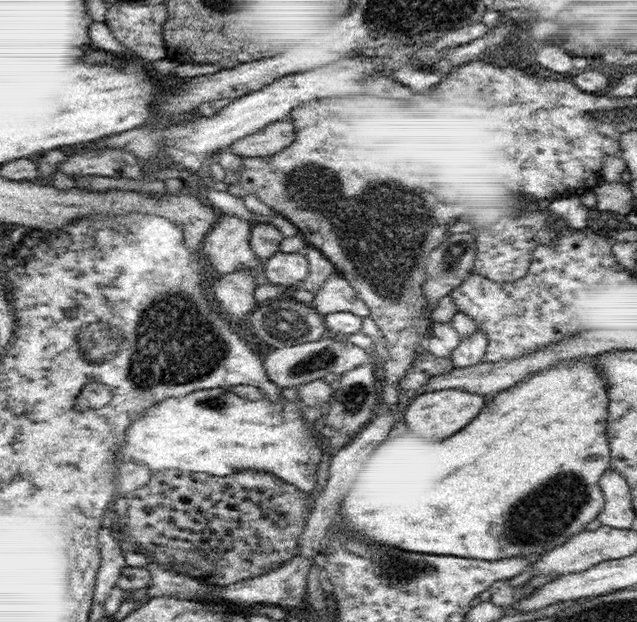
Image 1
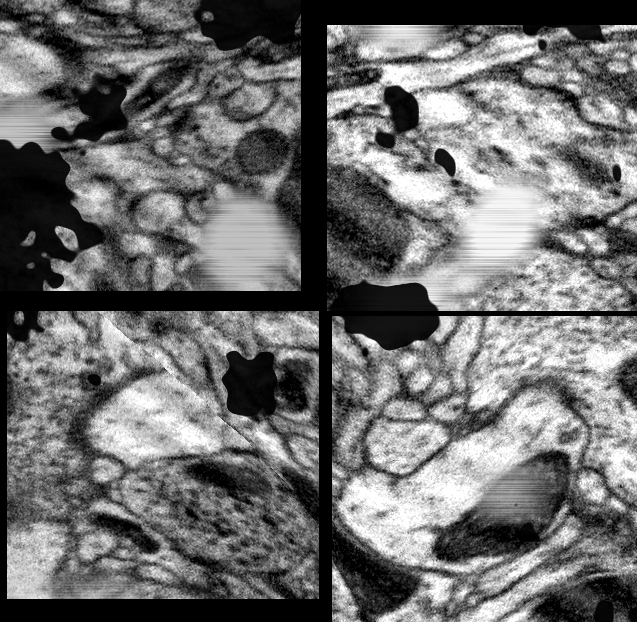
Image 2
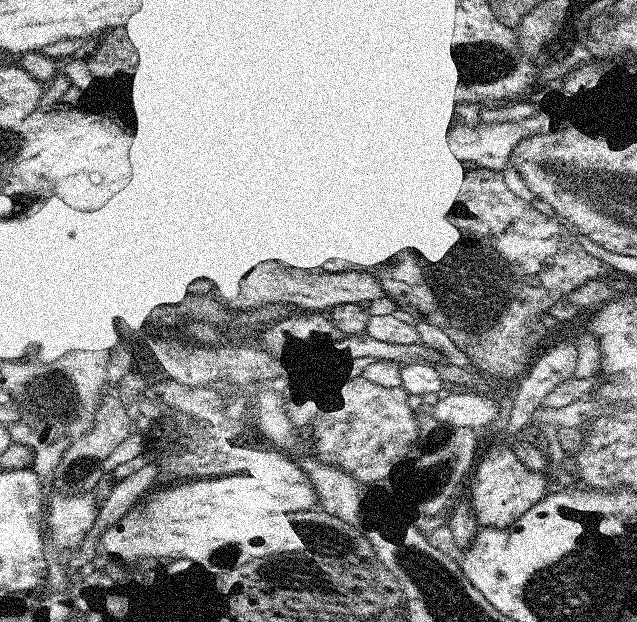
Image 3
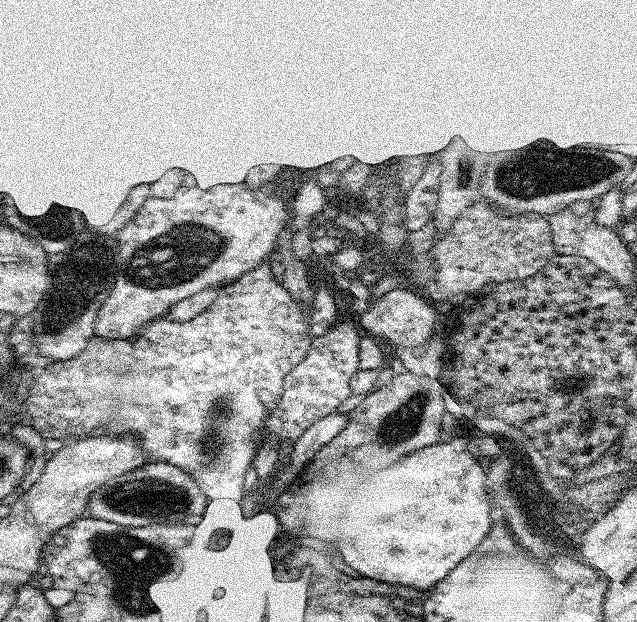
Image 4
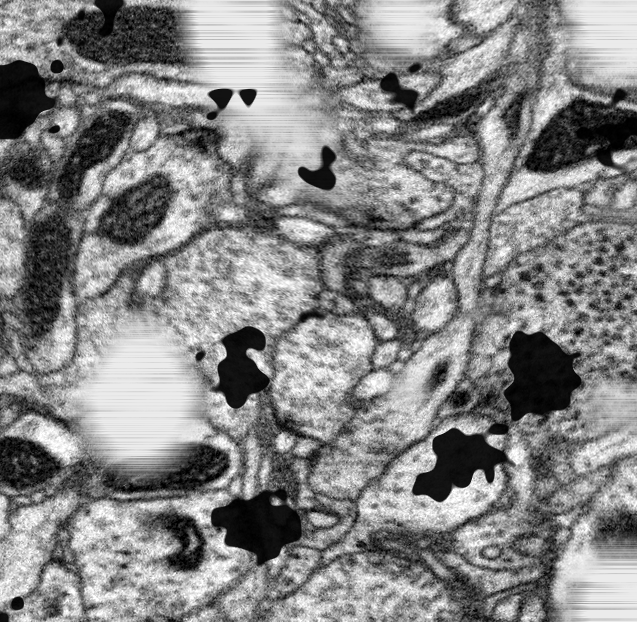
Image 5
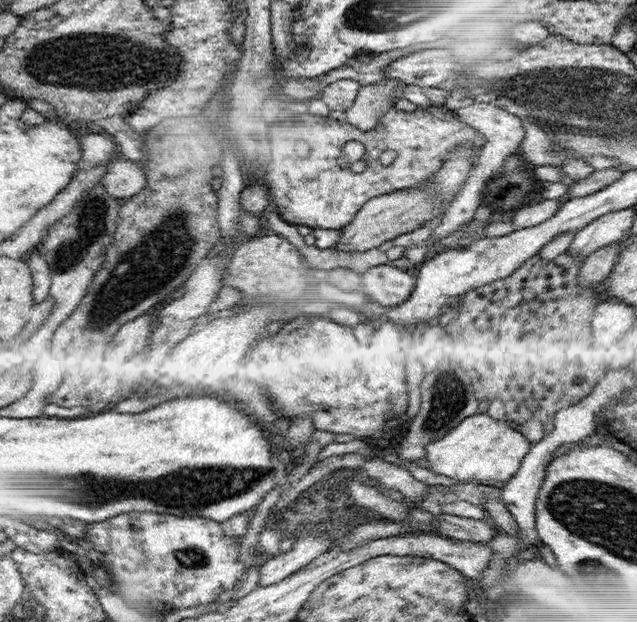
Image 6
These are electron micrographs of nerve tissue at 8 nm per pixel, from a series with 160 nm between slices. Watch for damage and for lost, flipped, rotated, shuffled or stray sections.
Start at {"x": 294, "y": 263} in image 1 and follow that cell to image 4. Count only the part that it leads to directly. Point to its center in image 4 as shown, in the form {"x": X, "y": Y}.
{"x": 402, "y": 317}

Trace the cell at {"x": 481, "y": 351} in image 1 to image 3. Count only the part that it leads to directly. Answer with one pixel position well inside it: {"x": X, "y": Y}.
{"x": 589, "y": 354}

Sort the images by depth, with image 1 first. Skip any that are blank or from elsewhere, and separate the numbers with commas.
1, 2, 3, 6, 5, 4

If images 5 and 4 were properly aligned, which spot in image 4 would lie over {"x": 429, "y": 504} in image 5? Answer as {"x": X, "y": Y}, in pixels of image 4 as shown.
{"x": 409, "y": 537}

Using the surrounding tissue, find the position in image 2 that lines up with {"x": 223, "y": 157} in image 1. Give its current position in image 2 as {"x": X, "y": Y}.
{"x": 187, "y": 119}

